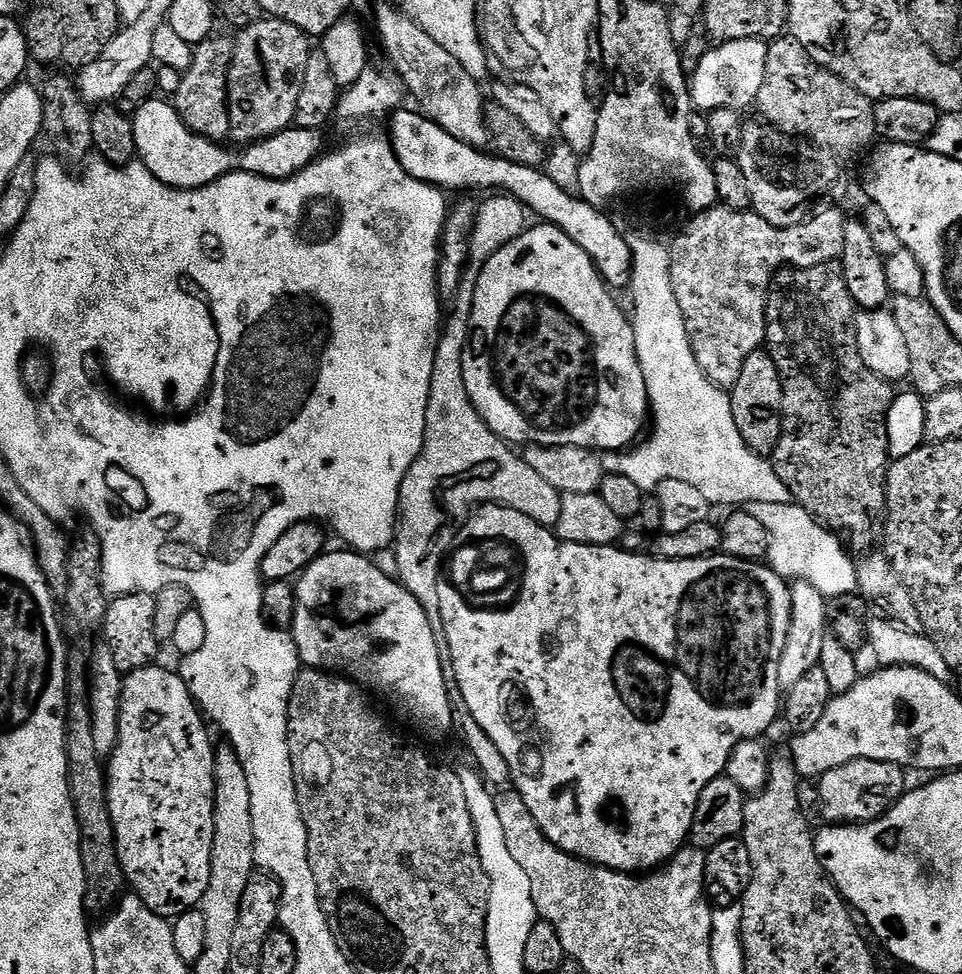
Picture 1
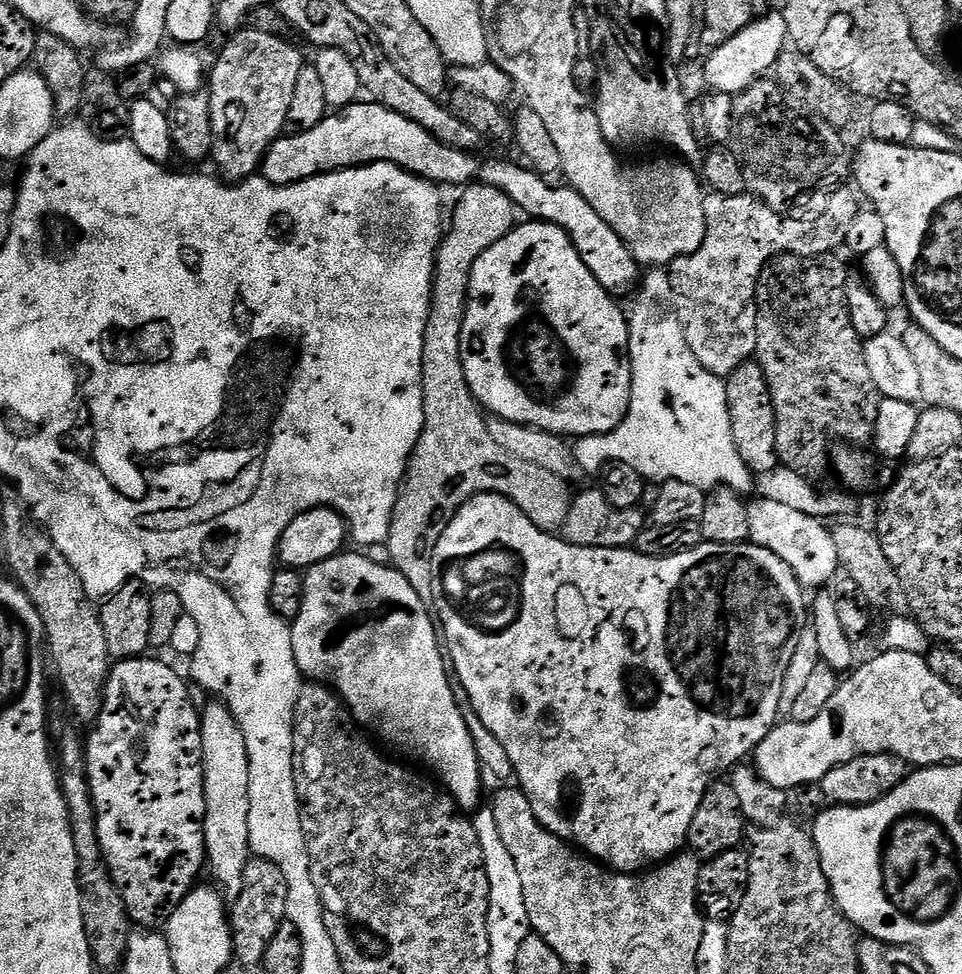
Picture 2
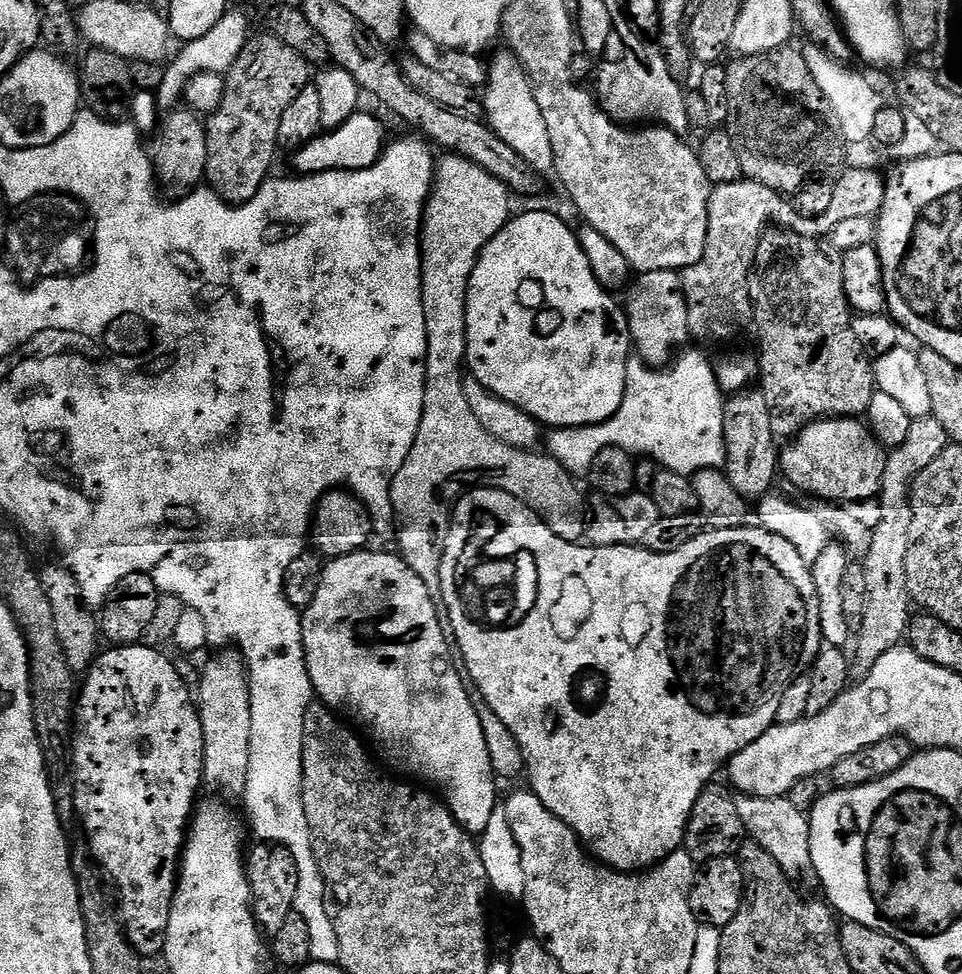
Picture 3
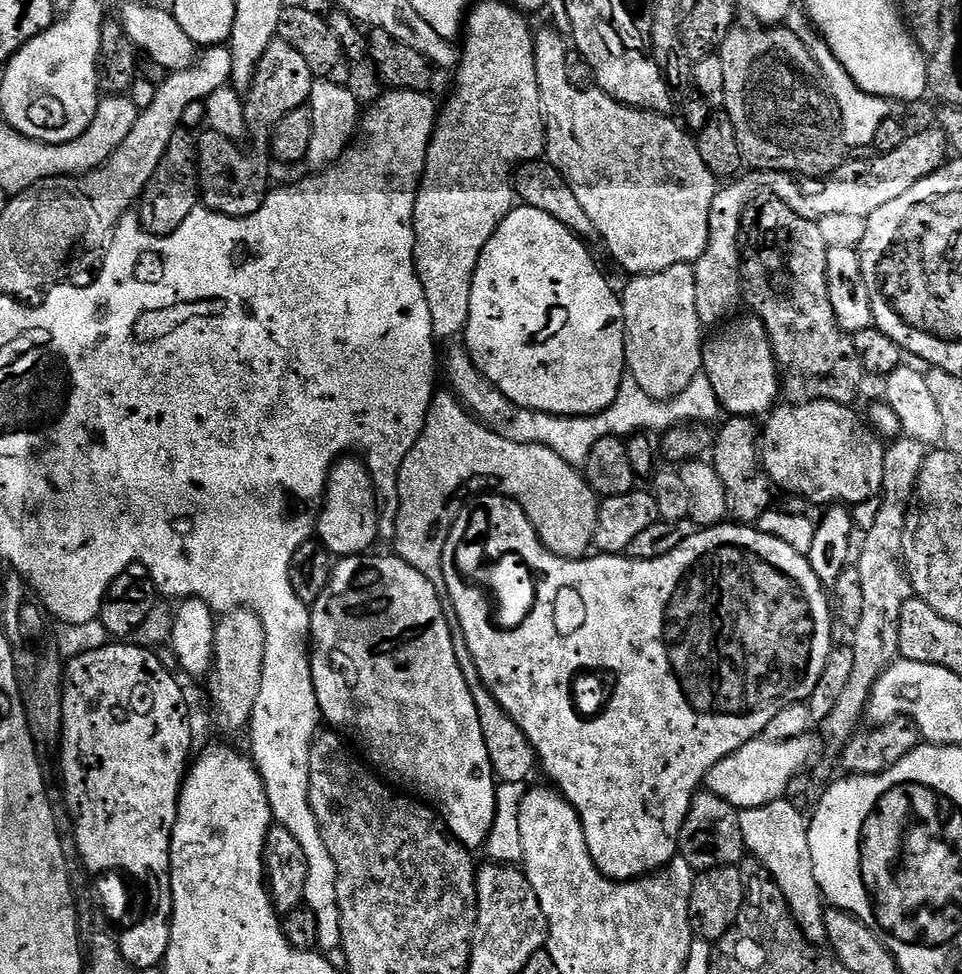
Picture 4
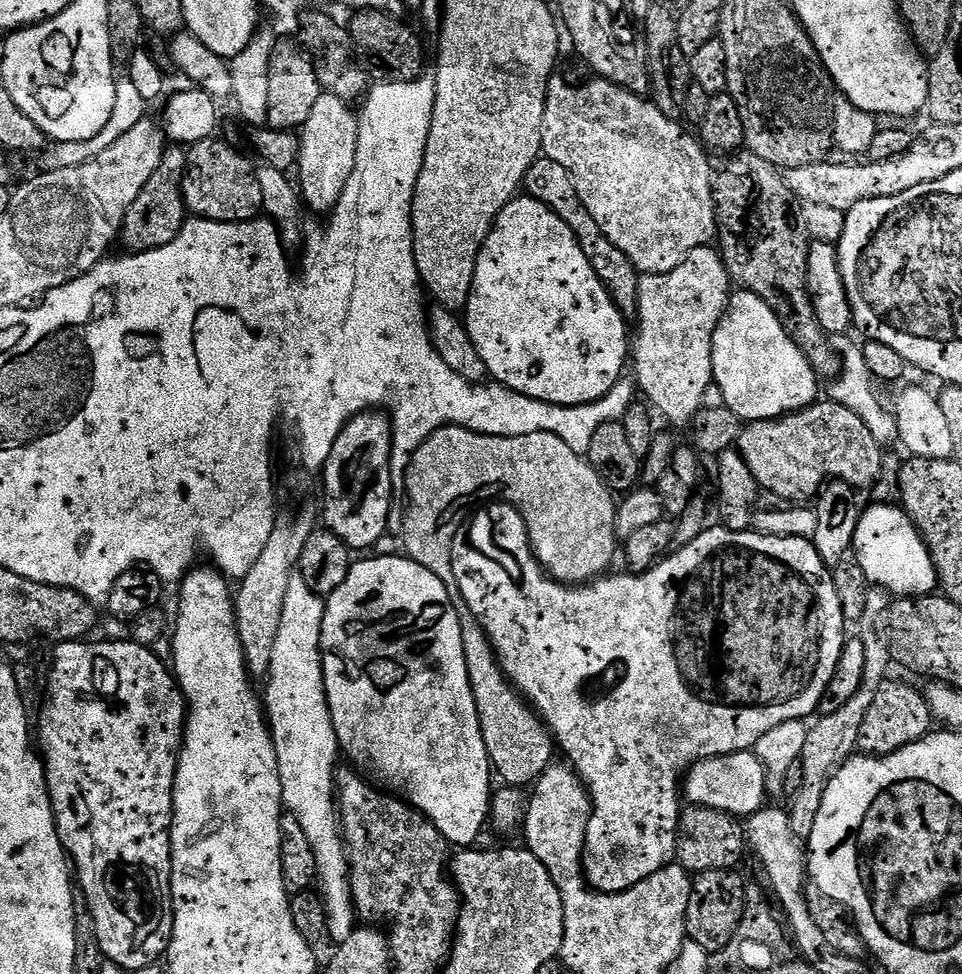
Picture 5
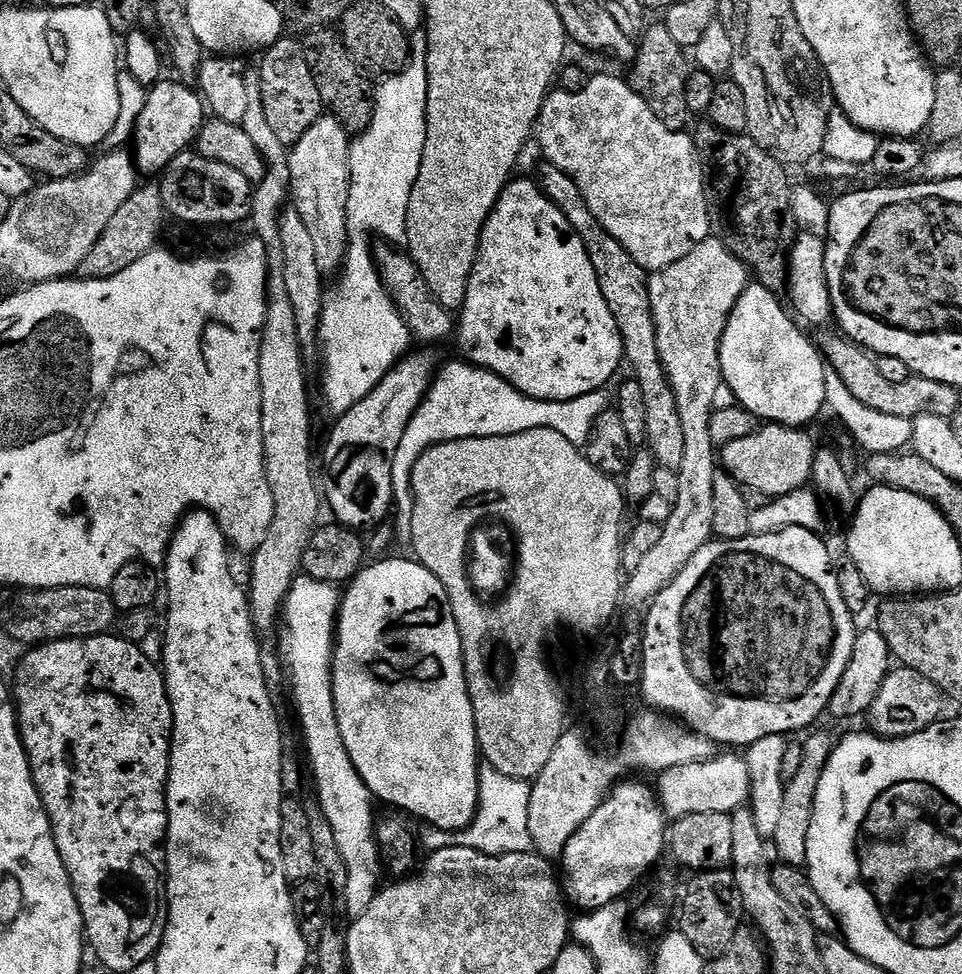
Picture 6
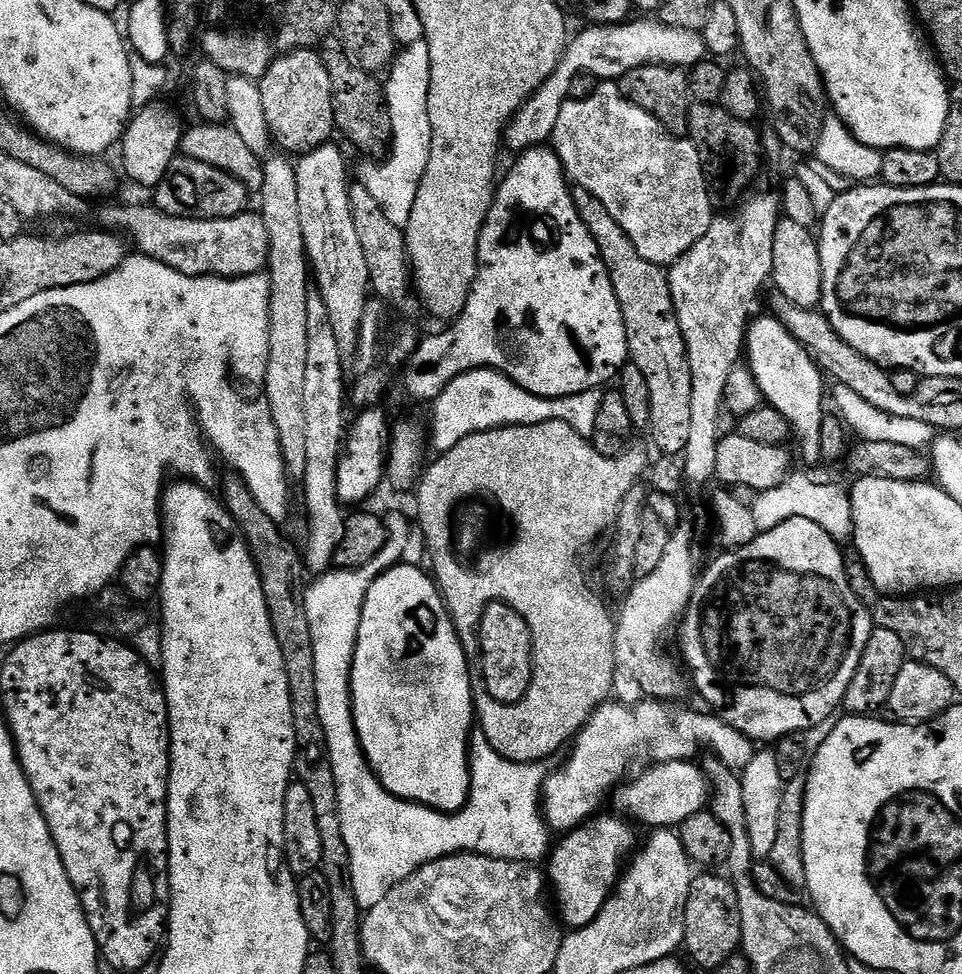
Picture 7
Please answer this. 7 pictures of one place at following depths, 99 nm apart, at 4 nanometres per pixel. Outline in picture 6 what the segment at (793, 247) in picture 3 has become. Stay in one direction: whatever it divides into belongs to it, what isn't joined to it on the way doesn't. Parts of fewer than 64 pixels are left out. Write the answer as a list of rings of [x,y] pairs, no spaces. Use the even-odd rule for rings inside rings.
[[[711,122],[703,123],[694,131],[694,139],[704,165],[708,217],[719,239],[748,265],[755,283],[777,294],[783,293],[788,286],[788,254],[798,235],[791,210],[794,184],[788,181],[789,169],[758,146],[752,136],[727,132]]]

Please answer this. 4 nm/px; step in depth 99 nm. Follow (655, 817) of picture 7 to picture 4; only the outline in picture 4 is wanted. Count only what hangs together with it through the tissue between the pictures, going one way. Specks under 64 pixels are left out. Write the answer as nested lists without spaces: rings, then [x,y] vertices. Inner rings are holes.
[[[811,735],[796,736],[792,740],[770,740],[757,738],[744,744],[734,754],[722,758],[708,772],[707,791],[718,794],[737,810],[766,806],[785,795],[790,780],[799,772],[805,771],[816,752],[816,744]]]

